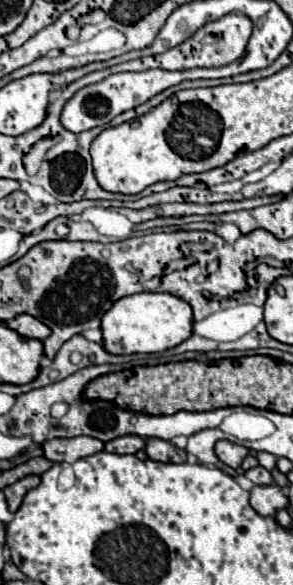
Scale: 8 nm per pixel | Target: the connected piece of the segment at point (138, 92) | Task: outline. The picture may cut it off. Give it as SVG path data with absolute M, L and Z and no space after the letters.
M246 56L228 64L228 66L222 66L222 68L192 68L192 70L184 70L184 72L168 72L168 70L144 70L144 72L128 72L128 74L112 74L108 78L104 78L102 82L96 82L96 84L90 84L82 90L78 90L62 108L62 114L60 114L60 122L66 130L70 132L84 132L84 130L90 130L90 128L96 128L96 126L102 126L102 124L108 124L114 116L130 110L130 108L136 108L140 104L144 104L146 100L150 100L152 96L160 94L162 90L182 82L182 80L196 80L196 78L226 78L226 76L234 76L234 74L242 74L242 72L248 72L252 70L246 62Z

